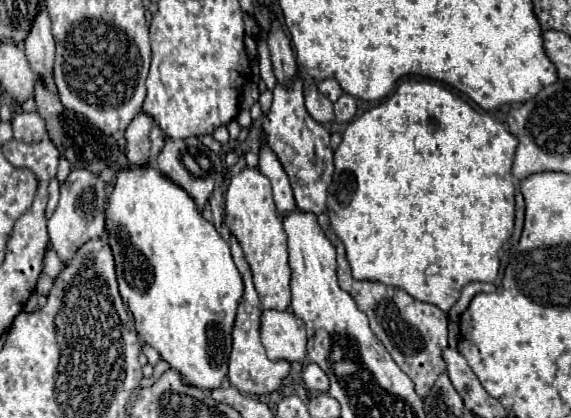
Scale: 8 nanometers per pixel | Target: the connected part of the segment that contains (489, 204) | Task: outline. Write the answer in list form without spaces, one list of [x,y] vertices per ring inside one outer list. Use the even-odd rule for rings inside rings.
[[[407,78],[401,81],[394,94],[386,98],[382,104],[374,106],[372,110],[366,110],[362,116],[354,118],[346,132],[342,134],[342,140],[338,150],[334,152],[334,174],[332,182],[328,186],[328,216],[330,226],[336,232],[336,236],[346,246],[346,258],[352,268],[352,276],[356,280],[378,280],[388,286],[396,286],[406,290],[412,298],[428,304],[436,304],[444,312],[452,308],[452,304],[458,300],[460,290],[464,284],[480,280],[480,282],[494,282],[498,275],[500,258],[498,252],[502,244],[512,236],[515,219],[515,186],[512,184],[512,163],[514,152],[518,148],[518,138],[510,134],[510,130],[498,122],[496,118],[488,116],[482,110],[472,108],[472,105],[463,98],[450,92],[448,87],[427,79],[417,80]]]

